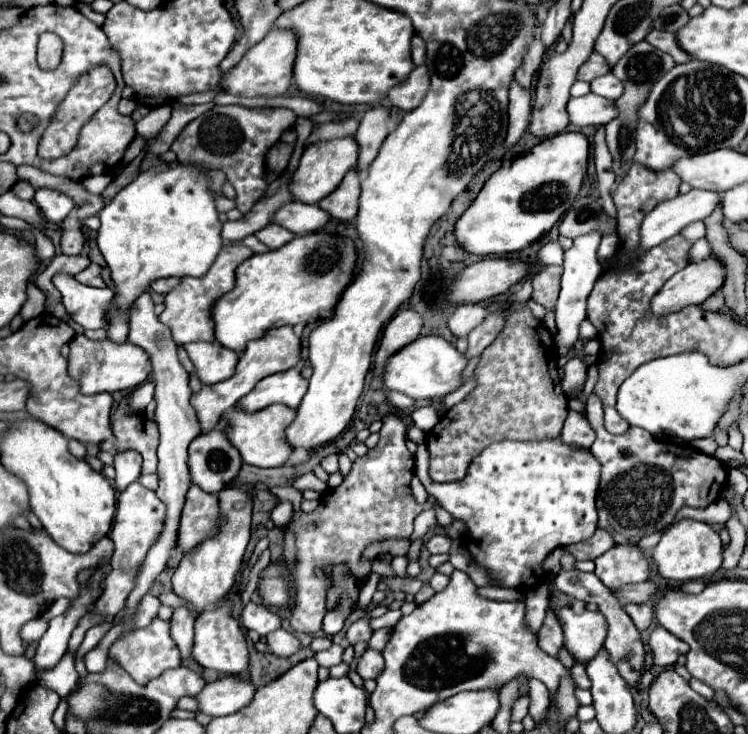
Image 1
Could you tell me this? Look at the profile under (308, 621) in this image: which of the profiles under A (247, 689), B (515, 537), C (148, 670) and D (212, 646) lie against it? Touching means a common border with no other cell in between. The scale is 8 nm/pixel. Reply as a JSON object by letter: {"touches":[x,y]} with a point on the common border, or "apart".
{"A":"apart","B":{"touches":[414,464]},"C":"apart","D":"apart"}

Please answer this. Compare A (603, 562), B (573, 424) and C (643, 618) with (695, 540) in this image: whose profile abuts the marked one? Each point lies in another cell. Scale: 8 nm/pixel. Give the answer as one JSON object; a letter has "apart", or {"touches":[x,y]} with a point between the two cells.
{"A":{"touches":[650,560]},"B":"apart","C":"apart"}

